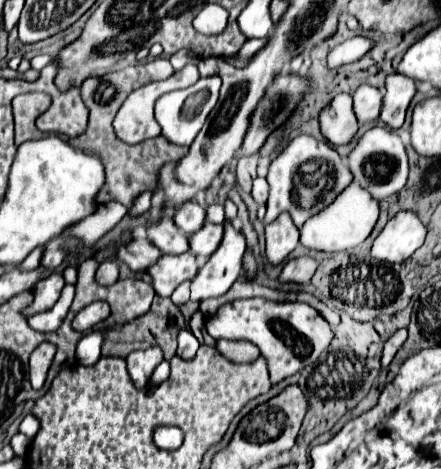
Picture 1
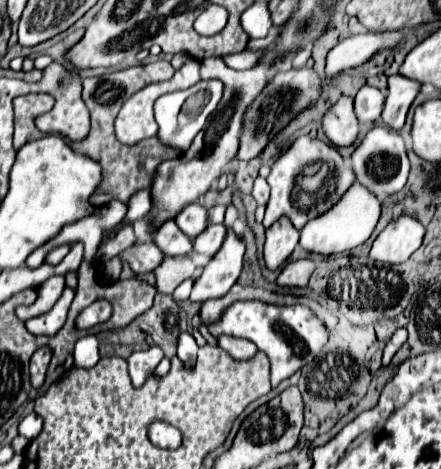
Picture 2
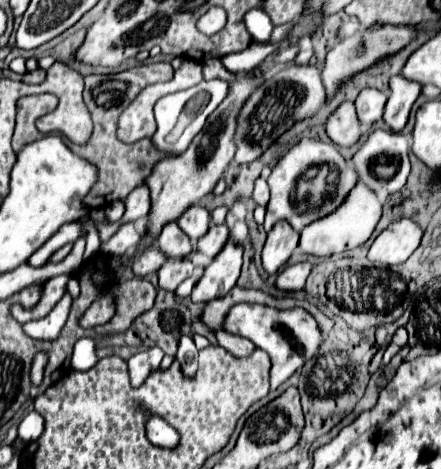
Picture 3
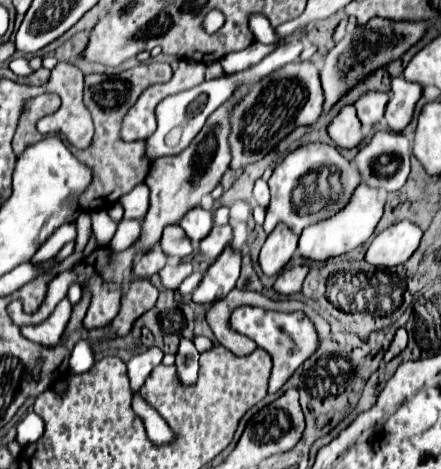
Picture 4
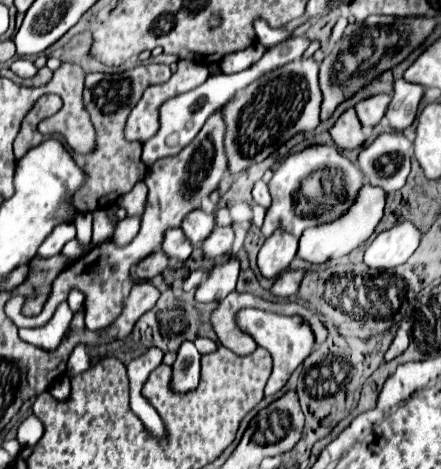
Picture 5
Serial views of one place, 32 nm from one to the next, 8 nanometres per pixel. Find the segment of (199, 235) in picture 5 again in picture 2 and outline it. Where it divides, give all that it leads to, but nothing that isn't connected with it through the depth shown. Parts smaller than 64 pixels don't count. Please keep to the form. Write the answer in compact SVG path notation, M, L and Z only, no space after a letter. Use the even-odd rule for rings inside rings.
M198 202L196 204L188 204L188 208L182 208L182 212L176 214L174 222L180 226L180 230L186 236L194 238L208 226L208 212Z

